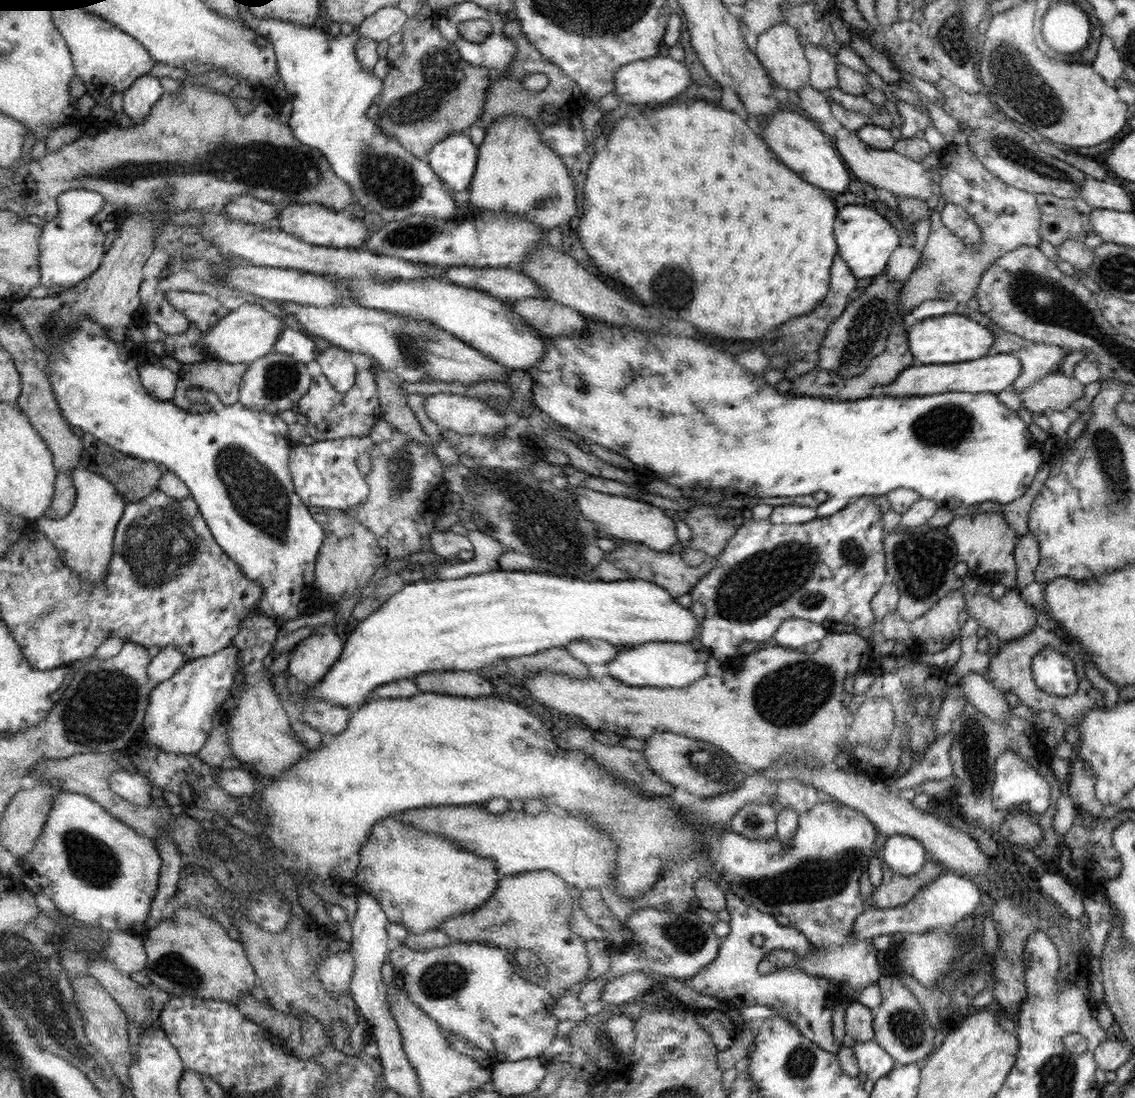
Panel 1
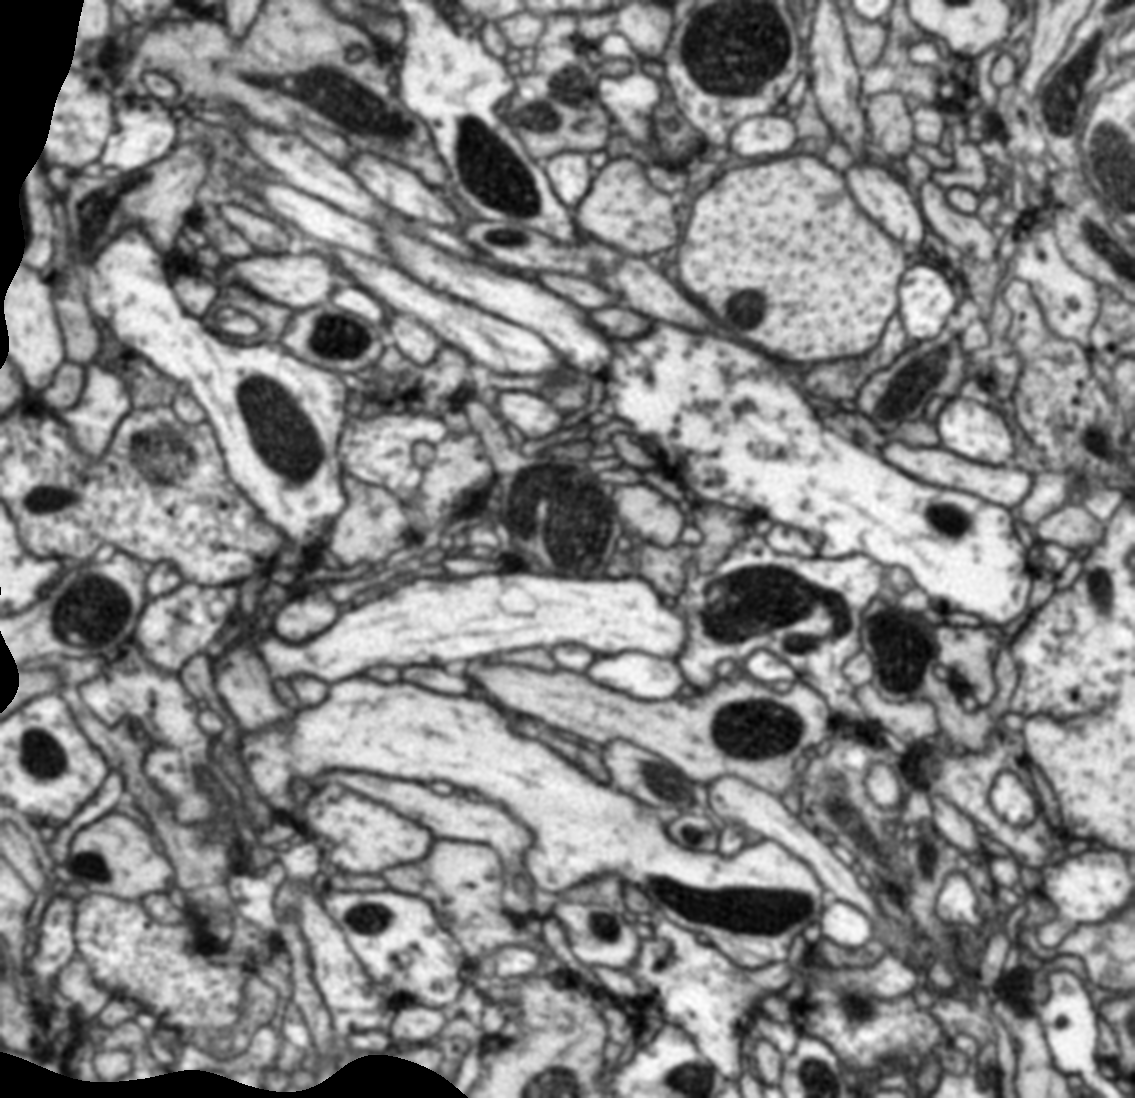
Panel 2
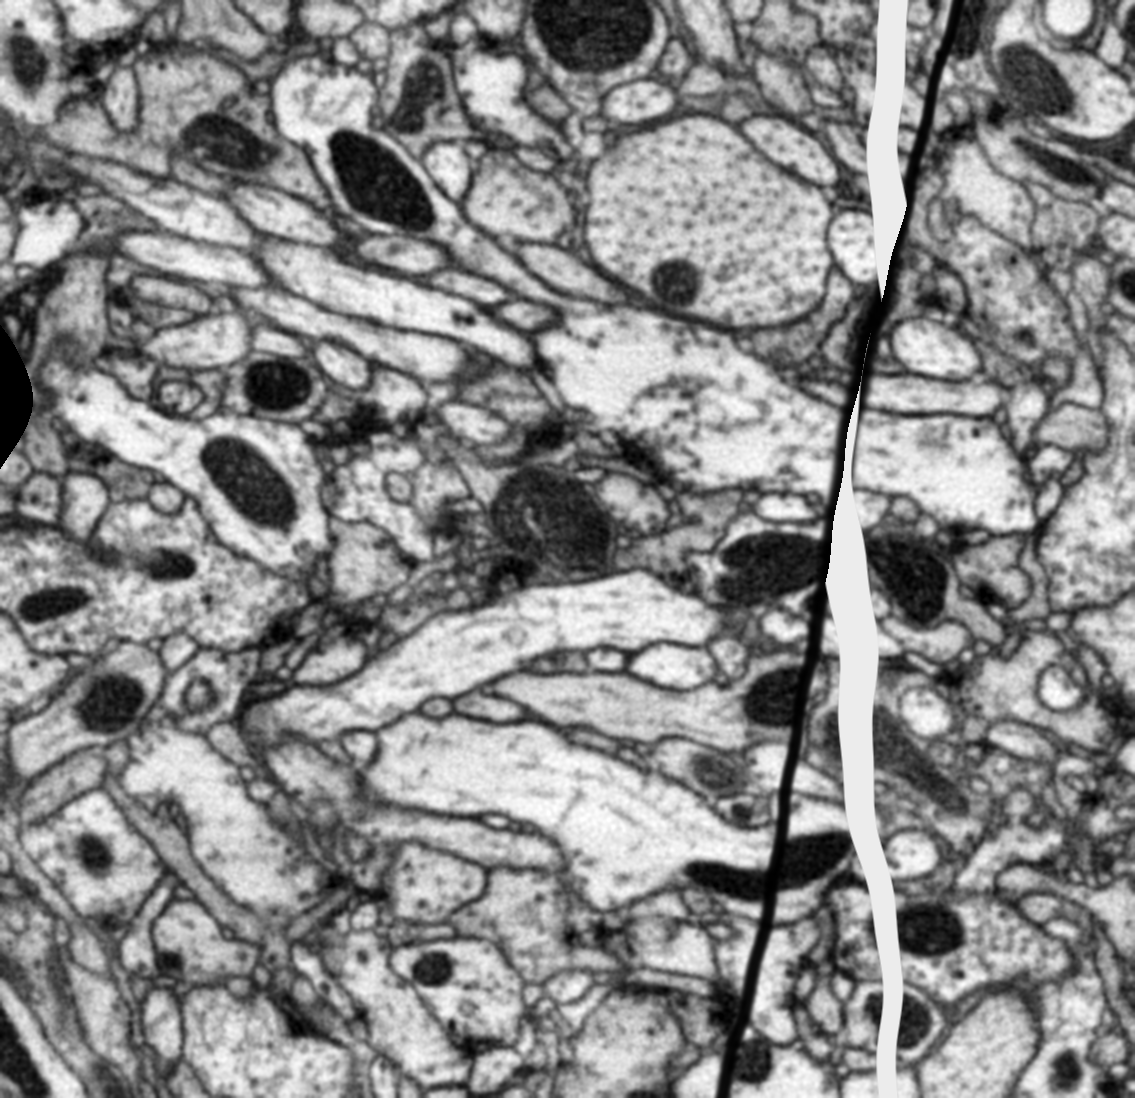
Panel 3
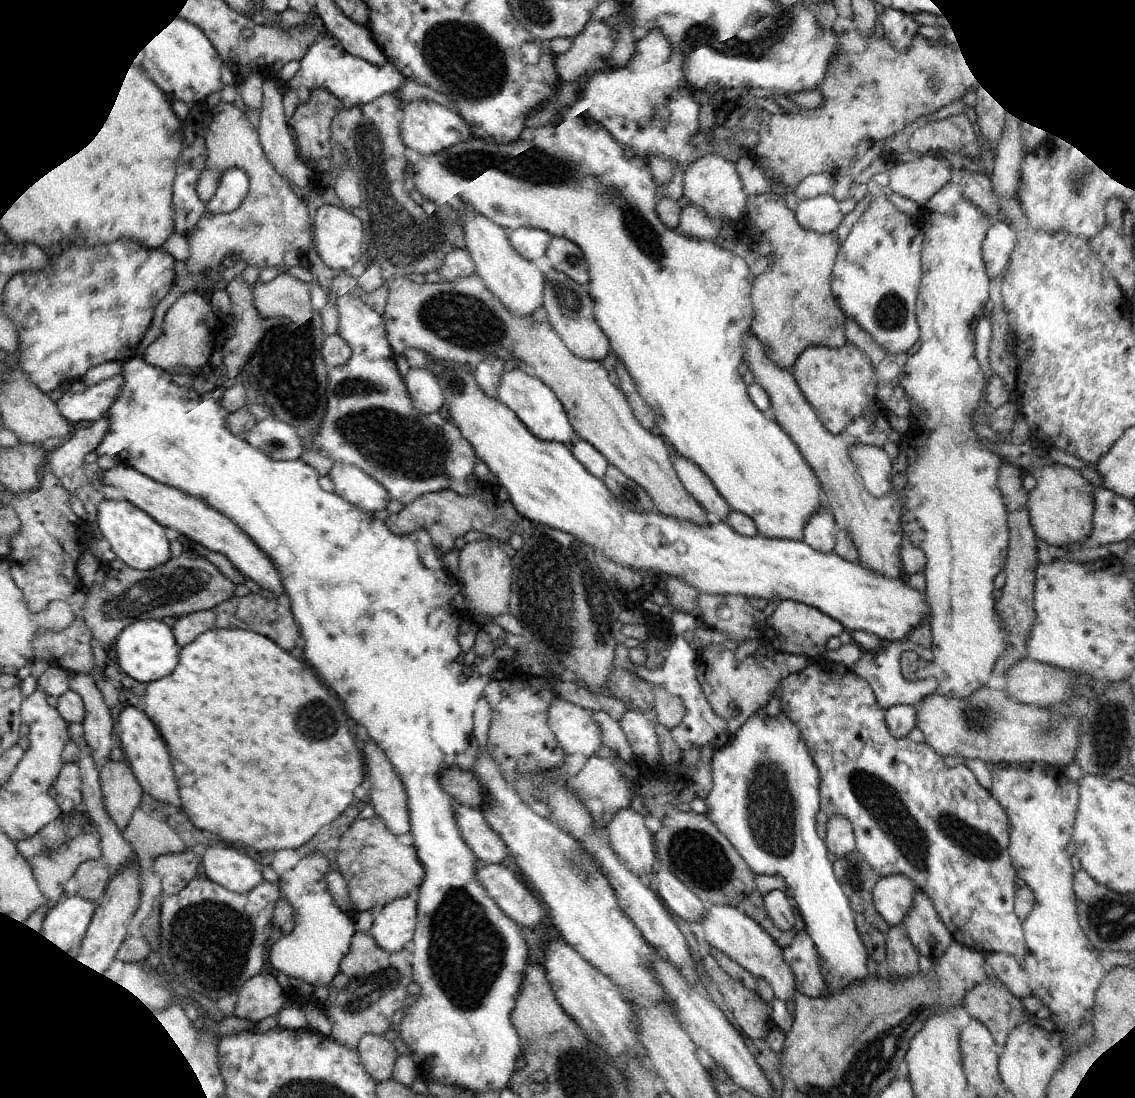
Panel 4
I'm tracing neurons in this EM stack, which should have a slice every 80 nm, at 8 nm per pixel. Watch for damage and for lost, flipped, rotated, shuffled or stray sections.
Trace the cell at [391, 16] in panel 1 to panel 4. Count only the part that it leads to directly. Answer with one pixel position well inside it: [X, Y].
[376, 1052]

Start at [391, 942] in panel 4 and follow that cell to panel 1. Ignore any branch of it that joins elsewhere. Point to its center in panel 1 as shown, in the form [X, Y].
[455, 157]

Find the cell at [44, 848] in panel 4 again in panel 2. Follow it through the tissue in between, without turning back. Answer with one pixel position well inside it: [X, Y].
[921, 85]

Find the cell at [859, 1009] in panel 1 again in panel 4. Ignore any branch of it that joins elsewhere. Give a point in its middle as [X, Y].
[589, 55]

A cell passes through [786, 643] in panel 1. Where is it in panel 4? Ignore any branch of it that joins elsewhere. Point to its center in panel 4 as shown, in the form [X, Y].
[426, 396]

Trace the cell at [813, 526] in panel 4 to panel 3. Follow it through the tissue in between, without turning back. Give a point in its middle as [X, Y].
[362, 746]

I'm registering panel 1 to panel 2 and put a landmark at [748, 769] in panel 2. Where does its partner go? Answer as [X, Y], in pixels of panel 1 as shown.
[794, 733]

